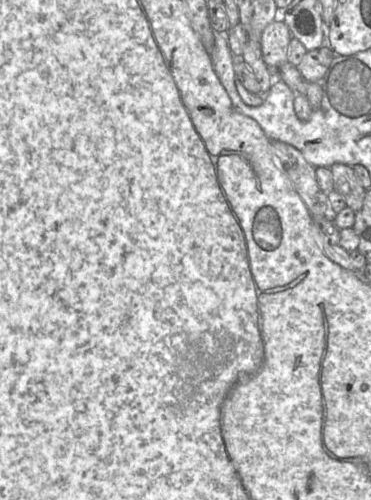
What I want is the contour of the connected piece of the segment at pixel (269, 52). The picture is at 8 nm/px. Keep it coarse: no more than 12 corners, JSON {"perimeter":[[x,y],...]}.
{"perimeter":[[281,20],[261,33],[264,63],[277,70],[287,61],[292,37]]}

